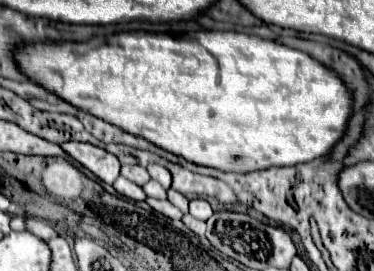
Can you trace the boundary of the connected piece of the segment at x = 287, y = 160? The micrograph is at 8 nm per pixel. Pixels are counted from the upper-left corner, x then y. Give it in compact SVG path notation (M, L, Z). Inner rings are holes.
M198 31L198 33L184 35L184 37L148 35L148 33L116 33L110 37L94 37L86 43L52 43L52 45L36 43L36 45L20 47L16 53L16 61L20 63L20 69L24 69L24 73L28 77L38 81L40 85L44 85L44 89L48 89L50 93L56 93L64 101L104 119L108 123L114 123L132 135L140 135L140 137L152 141L154 145L158 145L166 151L172 151L174 155L180 155L192 163L216 167L222 171L236 171L236 173L268 169L274 165L278 165L278 167L300 165L300 163L308 163L308 161L328 155L332 151L332 147L344 137L348 119L352 115L352 105L354 105L352 91L344 83L344 79L334 69L326 67L312 55L286 47L286 45L280 45L270 39L262 39L262 37L246 35L246 33L234 33L234 31Z

